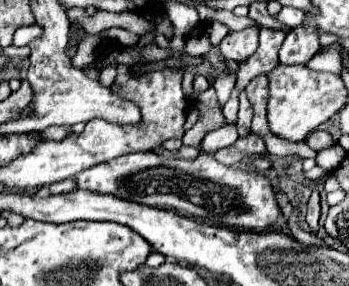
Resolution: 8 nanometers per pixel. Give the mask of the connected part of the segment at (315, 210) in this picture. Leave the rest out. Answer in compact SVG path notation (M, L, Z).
M312 190L312 196L308 200L308 210L306 210L306 222L312 232L318 232L318 218L320 218L320 196L316 190Z

